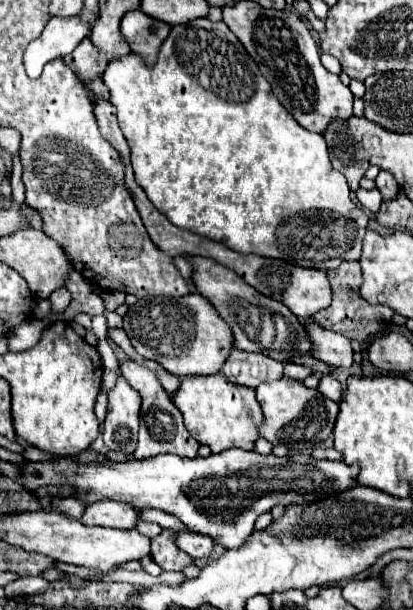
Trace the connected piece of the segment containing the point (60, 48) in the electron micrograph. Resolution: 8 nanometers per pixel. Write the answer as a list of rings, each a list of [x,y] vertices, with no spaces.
[[[78,16],[50,18],[40,38],[30,42],[24,52],[24,66],[28,76],[38,78],[46,62],[70,54],[86,36],[90,36],[90,30],[92,24],[86,26]]]

